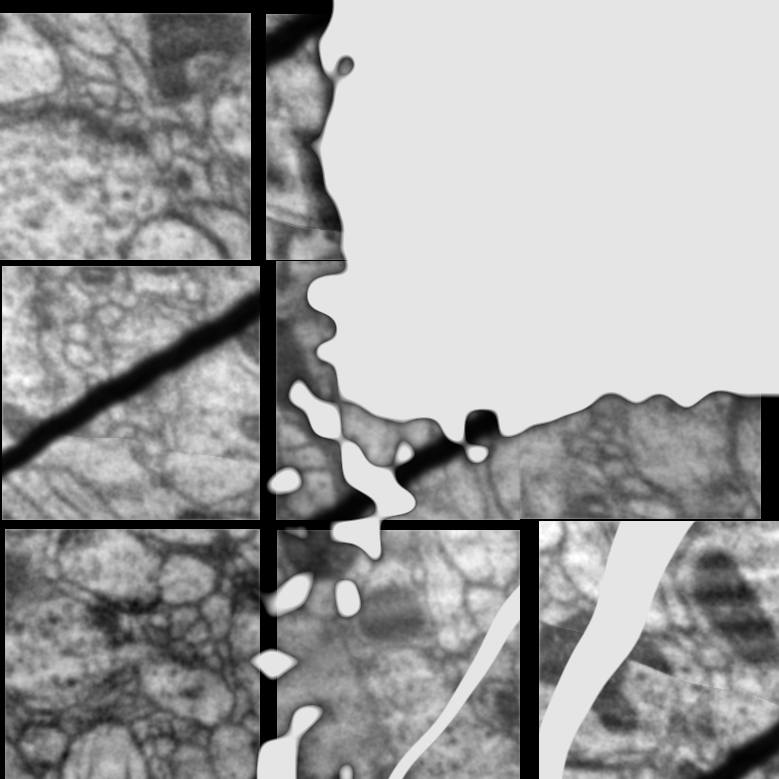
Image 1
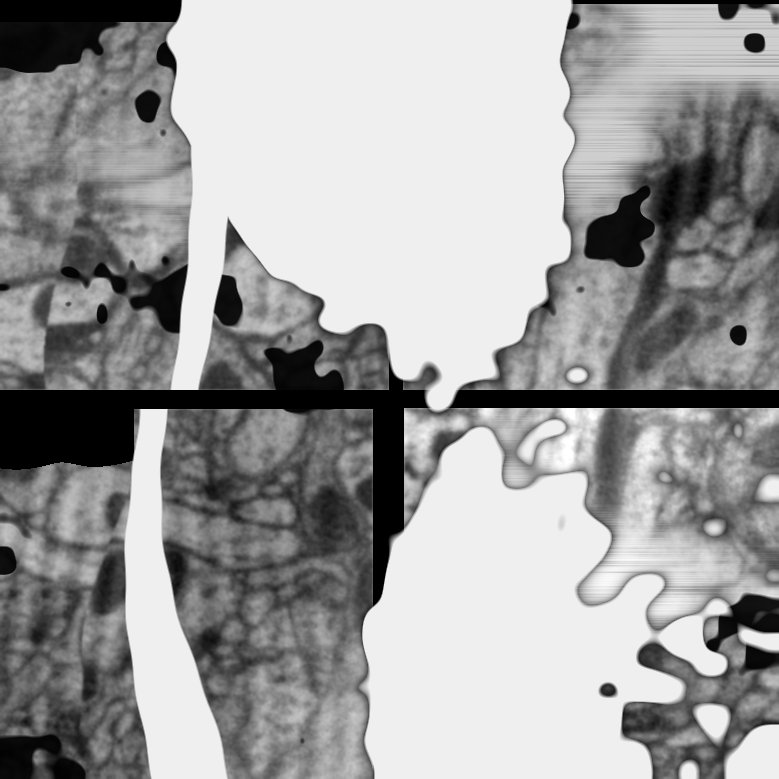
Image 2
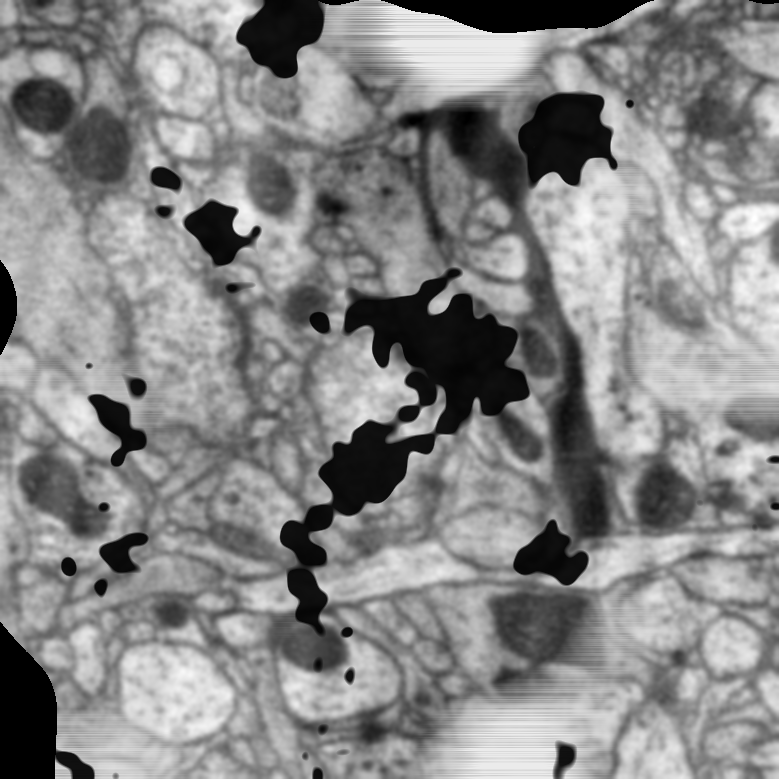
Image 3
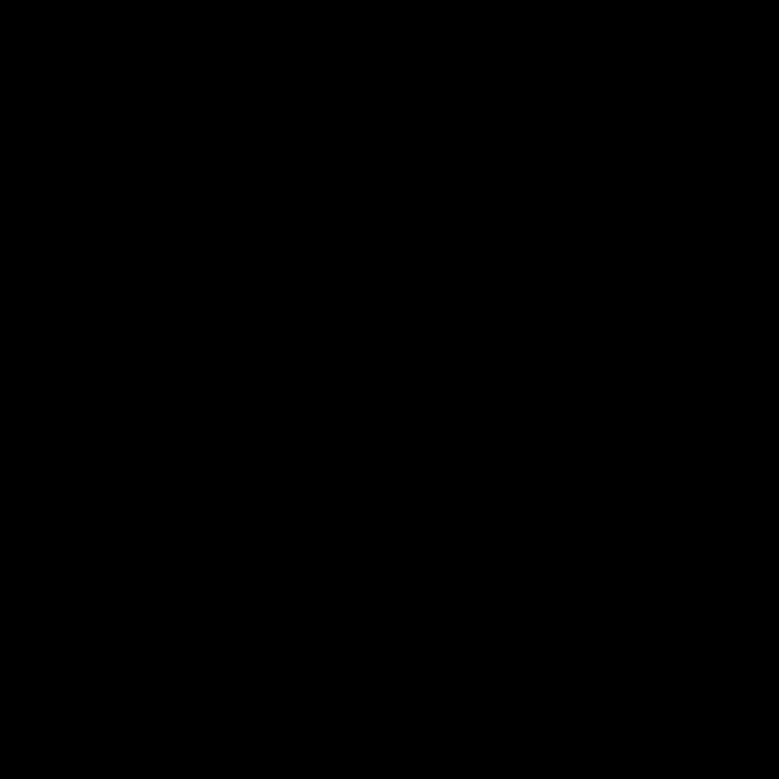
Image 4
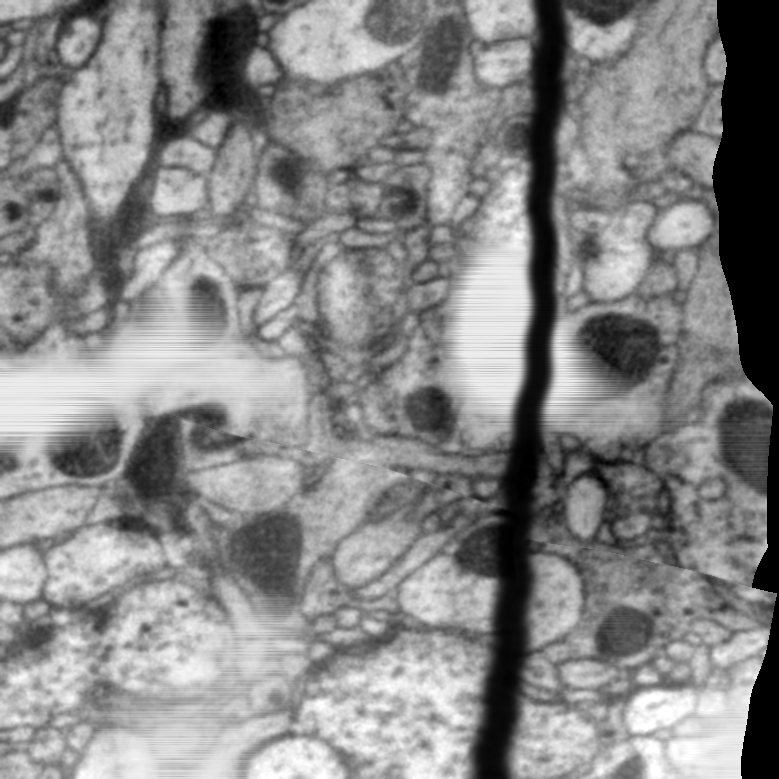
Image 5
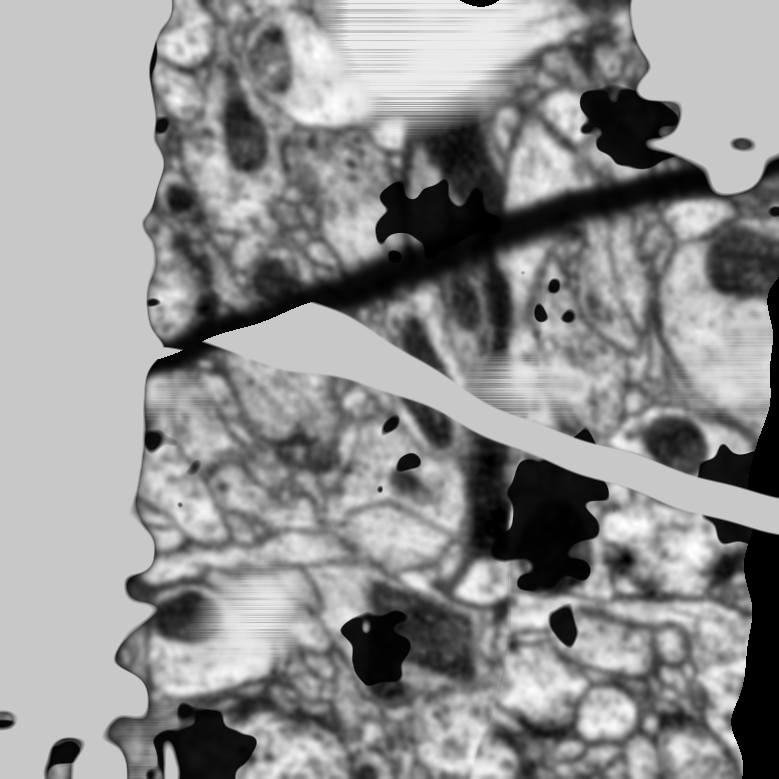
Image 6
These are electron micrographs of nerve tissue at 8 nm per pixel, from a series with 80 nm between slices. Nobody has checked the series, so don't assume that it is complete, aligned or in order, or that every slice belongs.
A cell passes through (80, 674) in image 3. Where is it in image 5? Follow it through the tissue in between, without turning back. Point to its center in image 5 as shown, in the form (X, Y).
(584, 503)

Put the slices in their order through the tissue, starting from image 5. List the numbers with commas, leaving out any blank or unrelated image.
5, 1, 6, 3, 2

